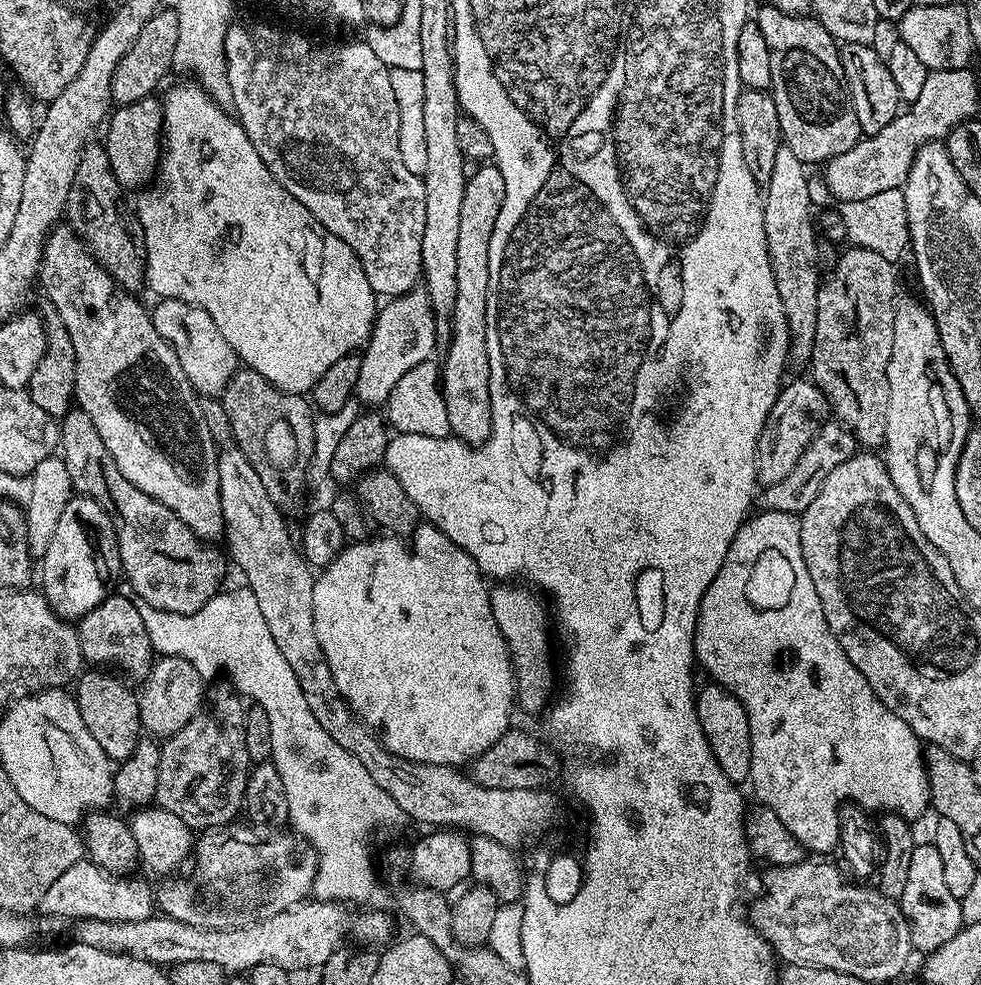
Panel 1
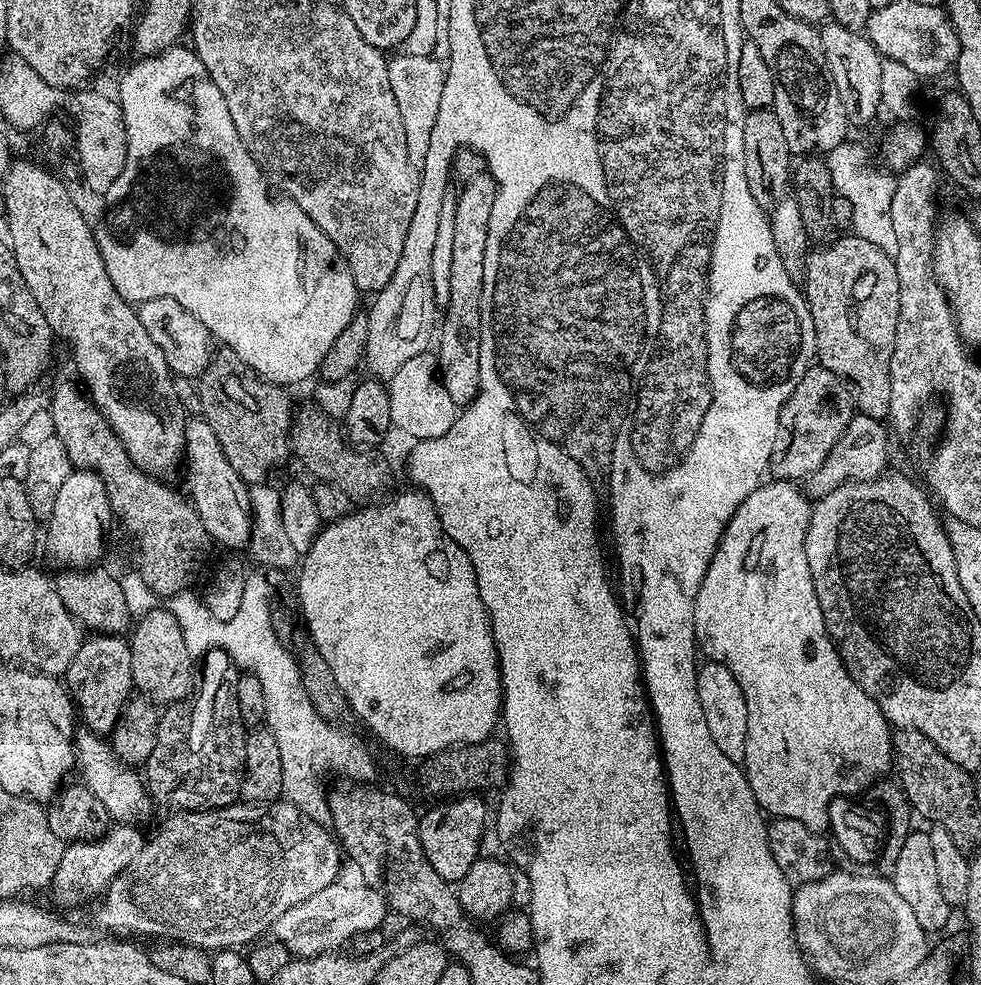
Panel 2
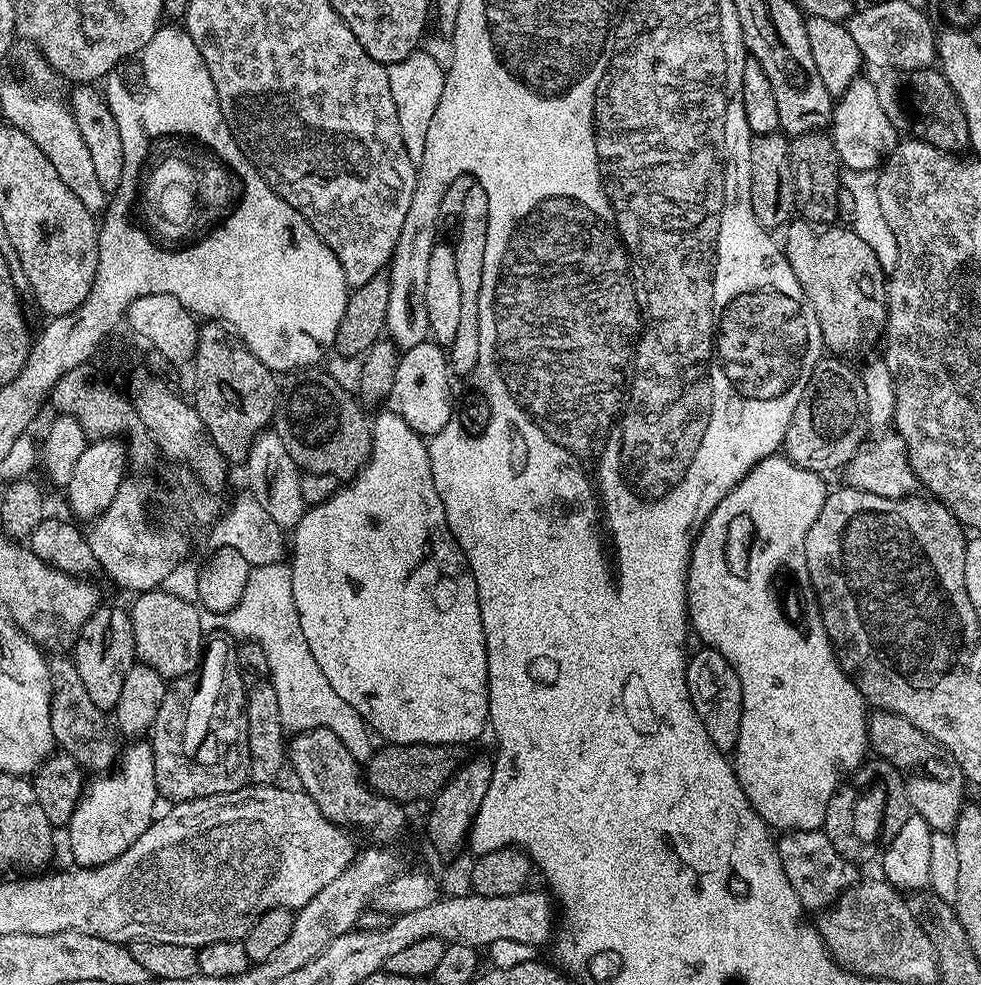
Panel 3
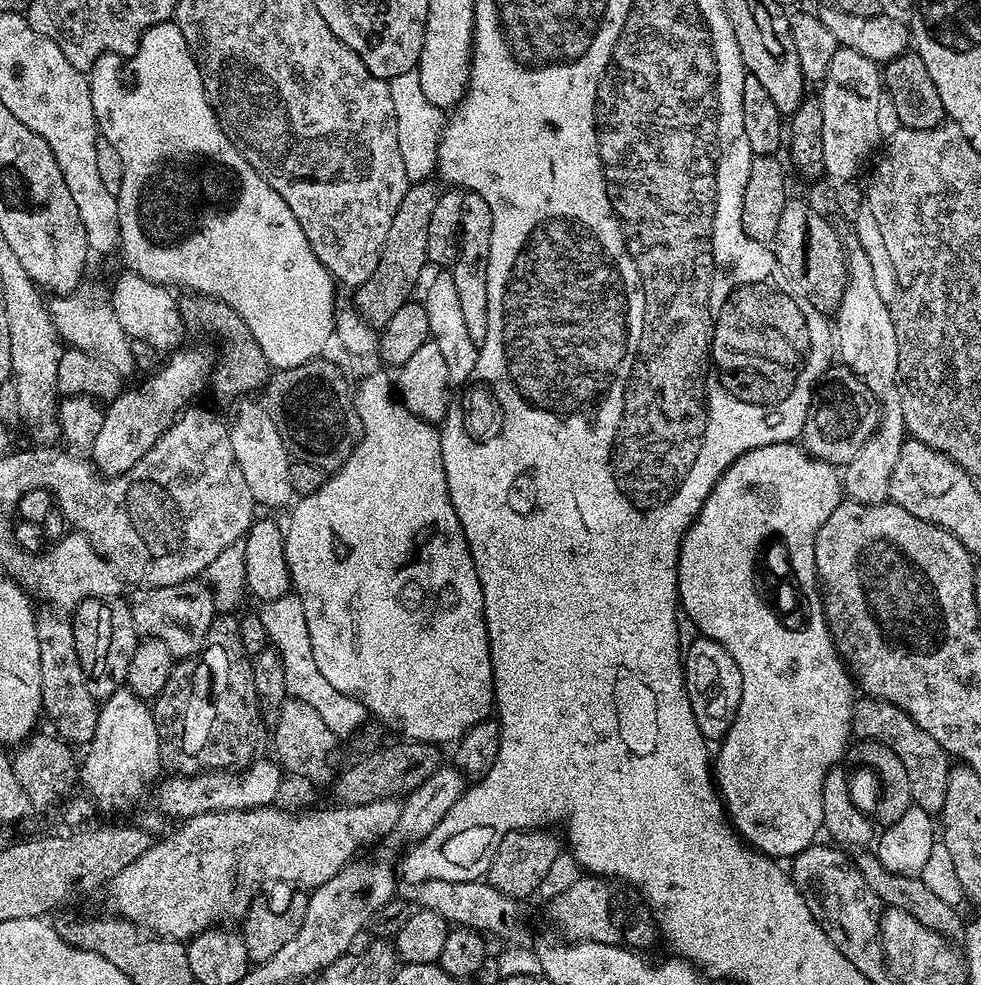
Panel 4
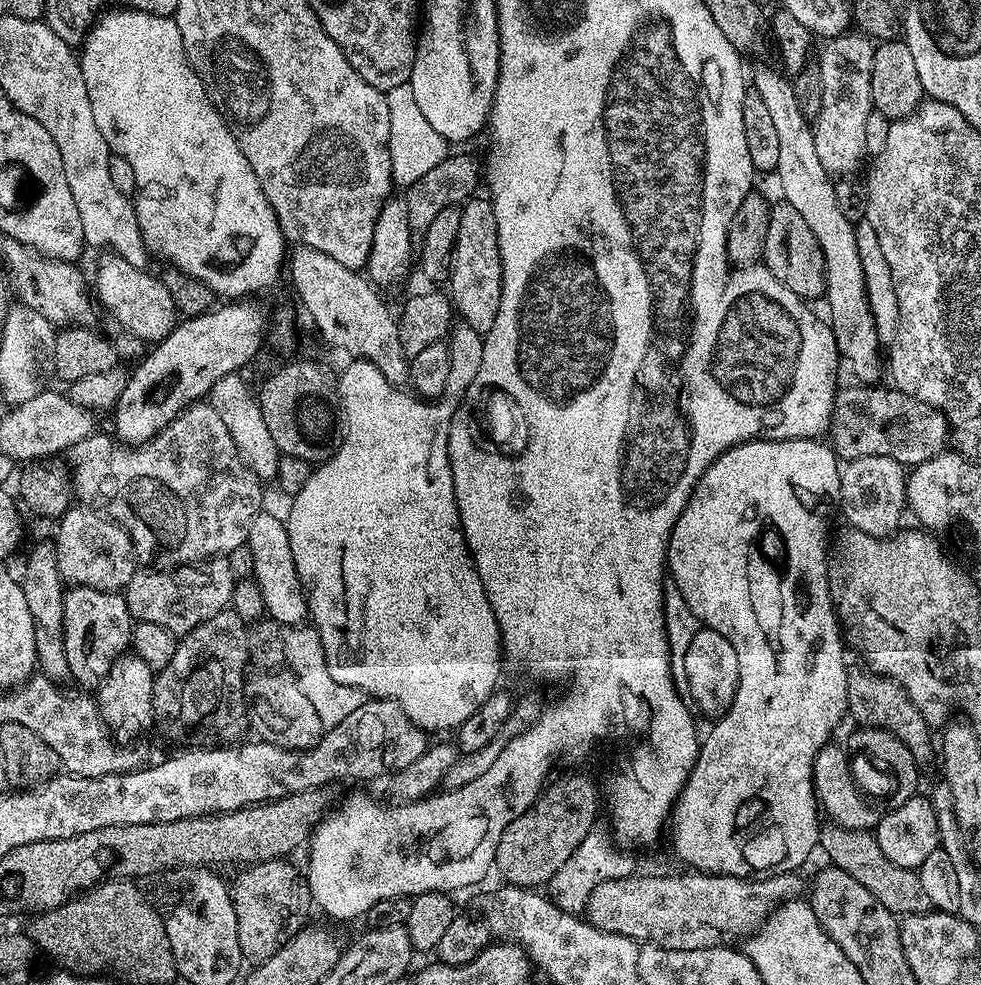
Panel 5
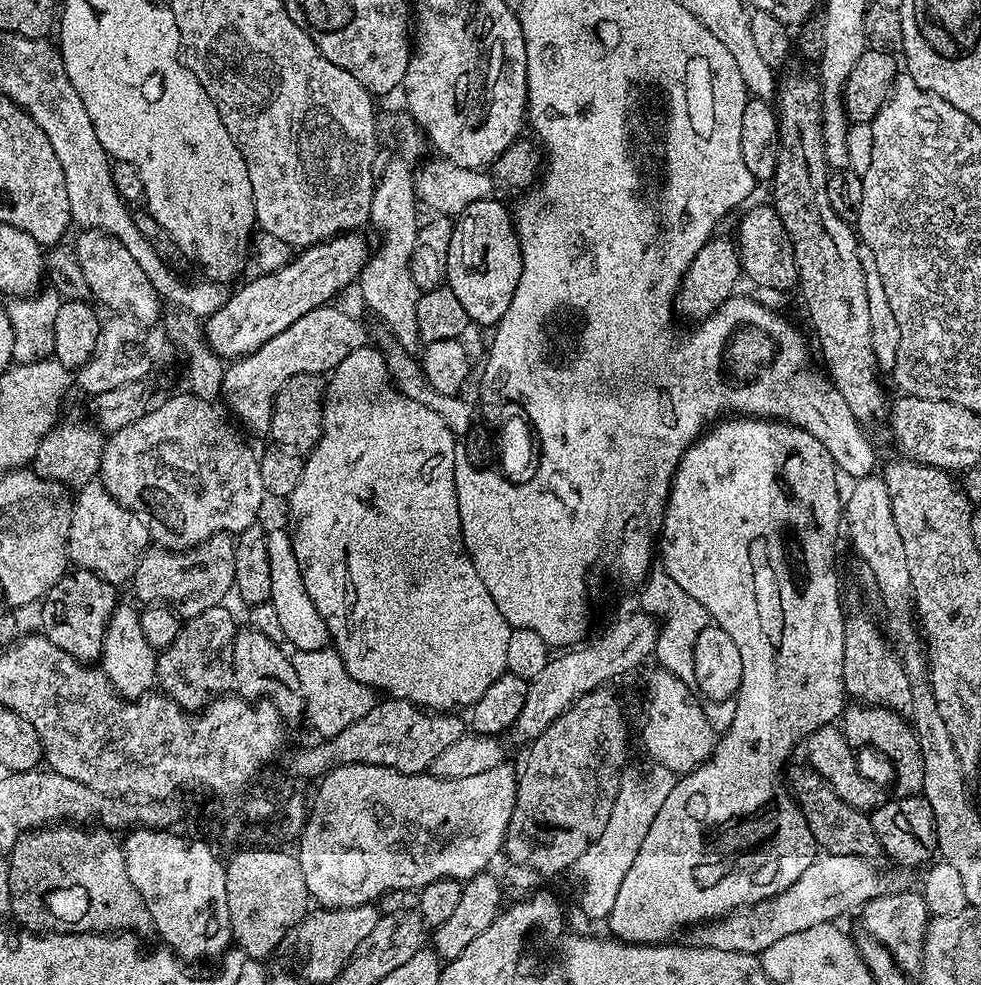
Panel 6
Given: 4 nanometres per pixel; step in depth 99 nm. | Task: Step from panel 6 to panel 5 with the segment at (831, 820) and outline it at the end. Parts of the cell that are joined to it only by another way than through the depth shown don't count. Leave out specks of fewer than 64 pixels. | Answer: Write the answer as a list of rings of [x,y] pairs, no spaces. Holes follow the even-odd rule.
[[[829,823],[827,826],[821,827],[818,848],[821,853],[824,851],[828,855],[827,863],[831,867],[846,870],[846,874],[850,874],[850,878],[862,882],[862,886],[866,886],[866,890],[870,890],[870,894],[874,894],[874,898],[878,902],[882,902],[882,906],[899,910],[904,914],[933,911],[930,898],[922,886],[919,871],[894,866],[894,862],[890,862],[890,858],[886,858],[886,854],[882,854],[872,832],[846,830],[838,827],[837,824]]]

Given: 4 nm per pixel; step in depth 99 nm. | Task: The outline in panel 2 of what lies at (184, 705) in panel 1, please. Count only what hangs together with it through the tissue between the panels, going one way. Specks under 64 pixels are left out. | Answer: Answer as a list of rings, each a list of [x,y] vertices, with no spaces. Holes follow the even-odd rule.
[[[156,606],[135,621],[130,632],[132,653],[130,670],[133,685],[157,706],[167,706],[178,700],[189,699],[194,688],[194,657],[186,646],[178,618],[167,607]]]

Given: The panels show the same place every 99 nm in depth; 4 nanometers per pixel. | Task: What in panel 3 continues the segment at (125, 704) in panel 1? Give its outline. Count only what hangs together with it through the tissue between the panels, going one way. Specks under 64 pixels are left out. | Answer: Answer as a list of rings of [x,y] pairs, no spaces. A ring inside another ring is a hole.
[[[97,608],[86,626],[82,626],[74,645],[74,661],[78,674],[82,677],[94,706],[105,710],[115,709],[122,694],[122,682],[126,682],[126,674],[132,669],[135,660],[136,647],[131,615],[125,609],[123,612],[120,608]]]

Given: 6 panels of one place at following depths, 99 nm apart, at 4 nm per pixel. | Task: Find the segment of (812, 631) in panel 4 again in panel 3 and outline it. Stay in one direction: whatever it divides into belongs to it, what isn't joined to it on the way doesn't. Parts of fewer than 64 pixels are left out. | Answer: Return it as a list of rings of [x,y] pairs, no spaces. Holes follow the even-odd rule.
[[[783,454],[767,456],[764,460],[759,460],[741,478],[738,486],[734,486],[734,490],[730,490],[730,494],[726,494],[726,498],[722,498],[718,506],[714,506],[710,518],[706,518],[706,522],[695,533],[692,541],[692,557],[688,567],[688,618],[691,631],[695,635],[696,632],[700,635],[701,645],[716,648],[718,654],[722,654],[722,658],[726,658],[726,662],[734,666],[734,674],[738,674],[738,682],[742,686],[742,726],[738,730],[738,742],[734,749],[736,777],[750,806],[754,806],[754,810],[767,822],[769,828],[784,832],[814,832],[823,829],[826,806],[834,790],[845,783],[848,776],[851,777],[855,773],[870,752],[868,747],[869,705],[858,690],[858,686],[854,686],[854,682],[838,662],[836,651],[832,648],[820,617],[816,591],[812,589],[810,574],[806,570],[804,539],[810,526],[814,526],[814,518],[818,518],[828,497],[830,488],[829,485],[824,485],[824,480],[825,477],[821,473],[806,470],[790,462]]]

